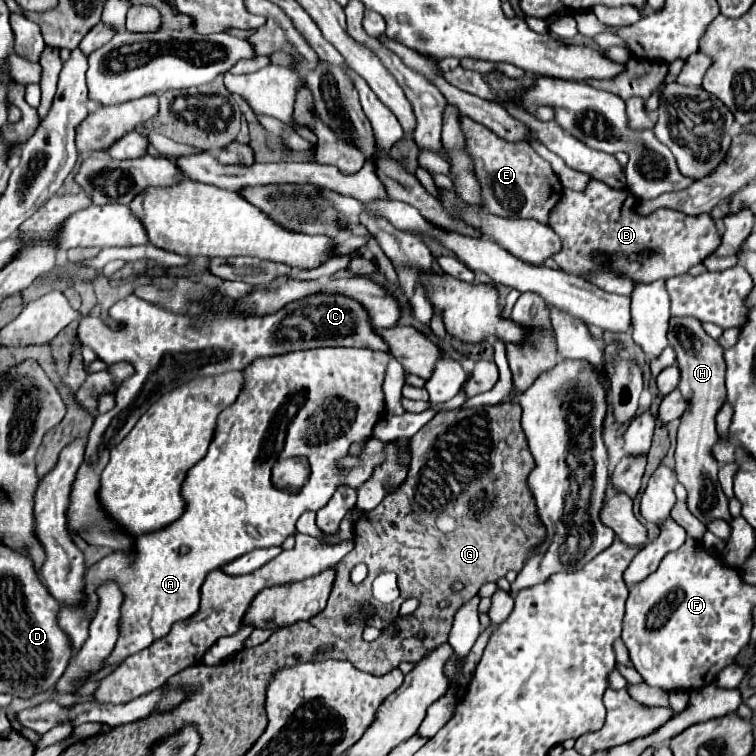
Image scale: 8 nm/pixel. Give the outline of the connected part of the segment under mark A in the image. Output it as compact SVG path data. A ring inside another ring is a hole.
M348 347L294 351L254 361L254 365L246 369L246 389L242 391L242 397L238 397L238 401L230 405L222 417L218 417L218 429L206 457L198 461L198 465L194 465L186 475L186 481L182 485L182 497L186 501L184 515L160 531L140 535L136 539L134 553L110 553L94 567L90 567L86 573L84 591L86 603L76 609L60 609L60 625L68 633L72 647L80 649L88 637L90 621L86 615L90 611L96 611L98 597L94 589L98 583L106 579L118 581L124 593L120 637L112 655L106 659L106 665L112 665L166 637L176 621L192 617L198 611L200 585L212 569L218 569L218 565L226 565L226 561L234 561L234 557L240 557L252 549L282 545L286 537L296 533L296 521L304 511L322 509L340 485L352 489L364 485L372 477L374 469L386 461L386 443L374 437L374 425L386 413L382 383L386 377L388 361L388 353ZM354 441L362 443L362 453L358 453L360 463L352 469L342 469L338 461L350 455L350 445ZM288 457L306 457L310 463L310 477L306 485L296 493L276 489L270 481L272 465ZM180 547L188 547L190 551L186 555L180 555Z

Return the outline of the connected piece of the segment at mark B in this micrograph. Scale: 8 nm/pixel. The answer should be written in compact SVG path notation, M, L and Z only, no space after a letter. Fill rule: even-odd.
M590 181L588 189L584 191L566 189L562 201L554 207L554 213L550 213L550 227L562 239L562 251L554 255L554 261L566 273L580 275L584 271L612 267L618 269L622 275L630 277L632 281L642 281L642 283L652 283L656 279L670 279L674 275L682 275L692 265L702 263L722 243L722 237L710 213L700 213L696 217L690 217L674 209L658 209L648 217L640 217L634 213L634 195L630 195L628 189L616 191L600 181Z

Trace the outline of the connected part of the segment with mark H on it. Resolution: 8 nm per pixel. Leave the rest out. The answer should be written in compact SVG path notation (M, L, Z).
M670 317L670 345L676 351L682 381L678 389L684 397L690 397L690 409L686 409L682 417L682 425L678 429L678 447L676 447L676 475L678 481L686 487L688 497L686 505L694 517L698 517L704 525L714 519L731 521L728 513L728 497L722 493L718 483L718 463L710 457L710 445L714 445L716 423L714 417L722 403L726 401L726 385L724 373L726 363L722 357L722 347L702 329L702 321L696 317Z

